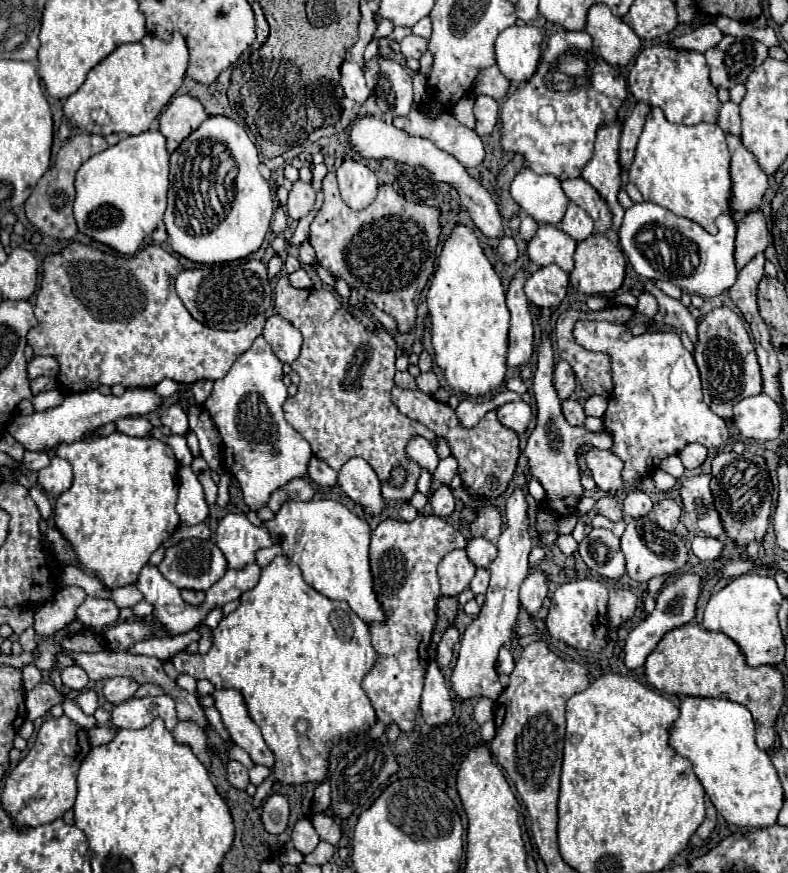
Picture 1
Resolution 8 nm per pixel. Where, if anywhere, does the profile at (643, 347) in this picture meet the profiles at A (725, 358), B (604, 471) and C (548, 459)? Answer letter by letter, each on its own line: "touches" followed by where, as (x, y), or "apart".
A: touches (702, 391)
B: touches (622, 466)
C: touches (608, 435)

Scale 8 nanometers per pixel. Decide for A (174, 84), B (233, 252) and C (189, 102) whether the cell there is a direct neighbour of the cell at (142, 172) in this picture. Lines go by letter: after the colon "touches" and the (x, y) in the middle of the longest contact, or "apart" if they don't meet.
A: touches (136, 134)
B: touches (168, 187)
C: touches (165, 140)

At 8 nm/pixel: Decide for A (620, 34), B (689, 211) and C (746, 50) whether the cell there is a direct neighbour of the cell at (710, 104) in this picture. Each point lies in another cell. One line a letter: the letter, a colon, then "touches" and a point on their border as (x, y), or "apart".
A: touches (636, 55)
B: touches (681, 123)
C: touches (708, 72)

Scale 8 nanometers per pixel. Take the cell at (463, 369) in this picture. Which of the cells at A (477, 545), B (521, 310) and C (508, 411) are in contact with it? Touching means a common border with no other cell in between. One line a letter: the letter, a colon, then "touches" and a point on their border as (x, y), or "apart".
A: apart
B: touches (508, 327)
C: apart

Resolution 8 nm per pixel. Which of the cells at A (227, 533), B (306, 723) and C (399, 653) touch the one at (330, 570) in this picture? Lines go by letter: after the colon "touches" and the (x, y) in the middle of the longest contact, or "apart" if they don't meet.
A: touches (272, 534)
B: touches (323, 594)
C: touches (373, 585)

